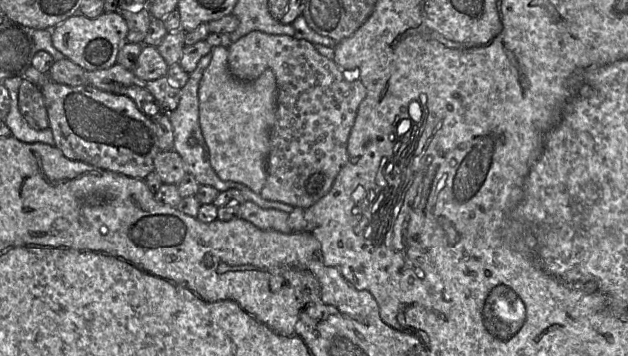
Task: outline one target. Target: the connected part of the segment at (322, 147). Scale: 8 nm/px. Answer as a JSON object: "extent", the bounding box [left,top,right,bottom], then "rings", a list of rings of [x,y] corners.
{"extent":[228,31,366,209],"rings":[[[253,31],[232,43],[228,50],[229,71],[236,79],[251,82],[267,69],[272,70],[276,77],[276,120],[270,132],[266,182],[259,194],[266,200],[307,209],[330,191],[336,176],[348,161],[348,138],[358,108],[366,96],[366,88],[359,79],[347,81],[343,69],[318,53],[314,44],[304,39]]]}

